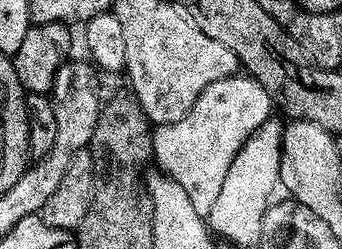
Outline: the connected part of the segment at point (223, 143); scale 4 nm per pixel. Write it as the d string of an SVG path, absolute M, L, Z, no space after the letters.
M236 74L213 82L197 98L193 110L189 110L181 122L160 124L151 133L154 163L163 175L177 182L177 186L189 194L193 210L204 218L210 217L217 203L225 174L229 174L229 166L233 166L233 158L237 158L237 150L245 146L257 126L273 116L269 93L262 90L251 92L252 85L243 84L242 79L242 75Z

